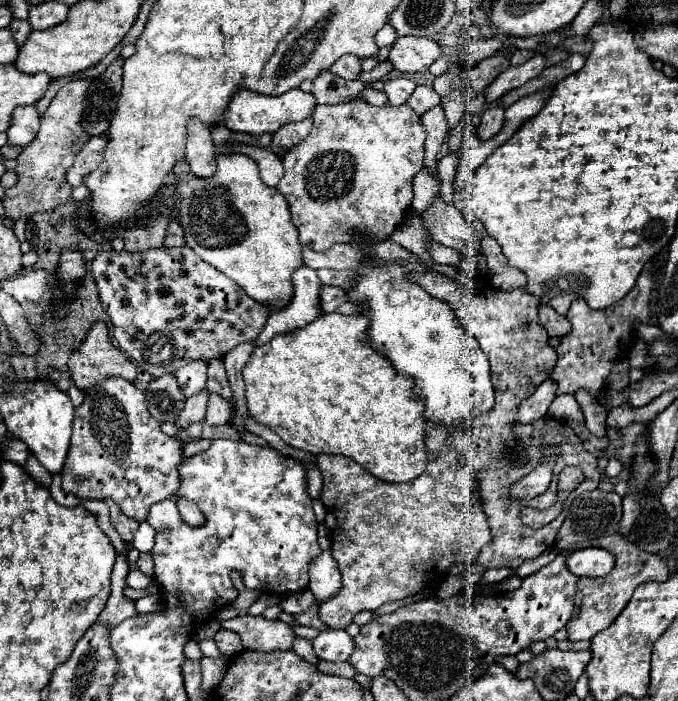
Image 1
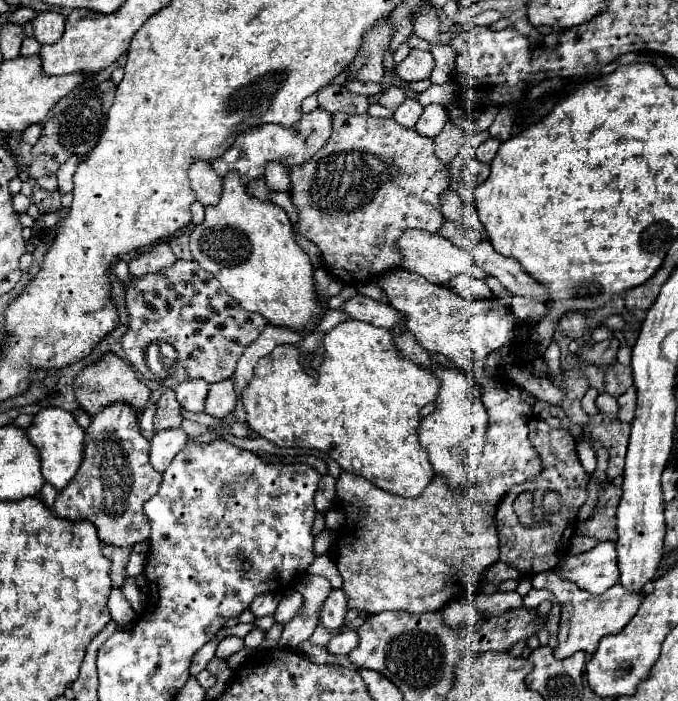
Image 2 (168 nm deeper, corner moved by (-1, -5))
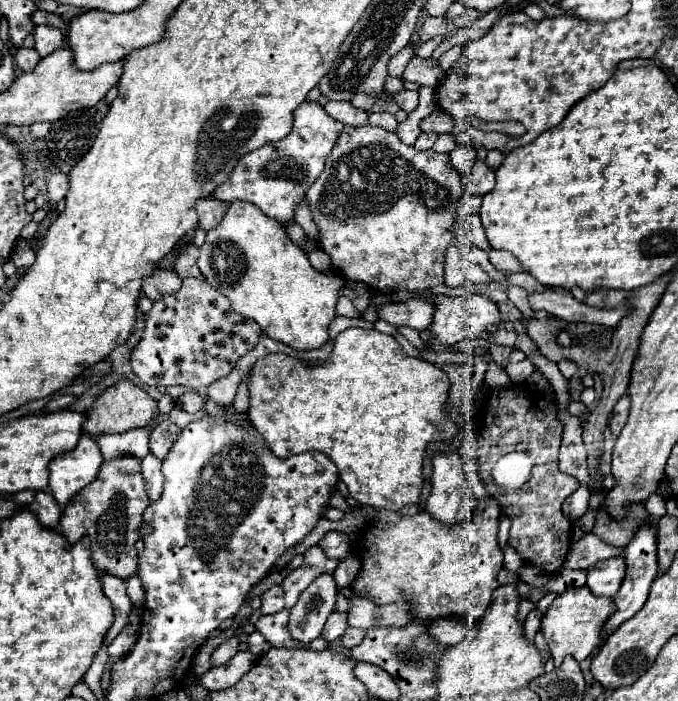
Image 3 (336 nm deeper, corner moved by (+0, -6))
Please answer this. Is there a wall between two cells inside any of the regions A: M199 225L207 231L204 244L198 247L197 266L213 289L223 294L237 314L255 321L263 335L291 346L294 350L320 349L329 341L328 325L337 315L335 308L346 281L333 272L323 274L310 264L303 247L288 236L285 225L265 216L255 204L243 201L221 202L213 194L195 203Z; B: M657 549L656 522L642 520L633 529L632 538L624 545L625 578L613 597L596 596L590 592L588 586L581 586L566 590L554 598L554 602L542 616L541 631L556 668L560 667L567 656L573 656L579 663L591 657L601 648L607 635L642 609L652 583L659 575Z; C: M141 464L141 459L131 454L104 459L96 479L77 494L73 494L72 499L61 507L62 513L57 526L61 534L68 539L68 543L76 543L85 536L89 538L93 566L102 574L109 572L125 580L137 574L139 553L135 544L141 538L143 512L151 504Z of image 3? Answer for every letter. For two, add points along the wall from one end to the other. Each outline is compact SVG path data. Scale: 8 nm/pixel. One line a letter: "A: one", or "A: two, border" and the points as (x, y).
A: two, border (228, 203), (220, 221), (207, 231)
B: two, border (613, 597), (612, 601), (615, 611), (603, 626), (603, 632), (606, 635)
C: one

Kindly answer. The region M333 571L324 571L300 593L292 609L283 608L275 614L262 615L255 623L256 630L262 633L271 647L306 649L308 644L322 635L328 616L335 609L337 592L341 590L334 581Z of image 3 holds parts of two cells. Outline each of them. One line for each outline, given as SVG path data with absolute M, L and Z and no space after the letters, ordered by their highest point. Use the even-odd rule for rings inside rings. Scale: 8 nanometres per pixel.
M324 571L314 578L310 585L300 593L294 607L289 609L288 631L295 641L308 645L312 640L322 635L326 620L335 609L334 603L336 603L337 592L341 590L336 585L332 573L333 571Z
M283 608L275 614L262 615L255 623L256 630L262 633L271 647L288 649L306 649L308 646L300 643L288 631L289 609Z

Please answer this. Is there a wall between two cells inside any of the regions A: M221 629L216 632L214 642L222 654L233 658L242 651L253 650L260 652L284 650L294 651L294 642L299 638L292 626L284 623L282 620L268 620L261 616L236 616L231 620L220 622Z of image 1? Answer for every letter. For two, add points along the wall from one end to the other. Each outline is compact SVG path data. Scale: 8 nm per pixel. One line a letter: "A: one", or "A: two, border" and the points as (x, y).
A: two, border (221, 628), (224, 627), (235, 631), (245, 649)

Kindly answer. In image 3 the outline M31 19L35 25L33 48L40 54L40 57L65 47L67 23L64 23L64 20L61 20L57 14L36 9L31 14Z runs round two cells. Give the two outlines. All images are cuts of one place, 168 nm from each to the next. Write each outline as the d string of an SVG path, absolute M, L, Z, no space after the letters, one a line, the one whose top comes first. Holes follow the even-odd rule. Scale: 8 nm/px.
M36 9L36 11L31 14L31 19L34 25L52 25L60 28L63 33L66 32L67 23L64 23L64 20L61 20L57 14Z
M35 25L33 30L34 49L40 57L51 54L54 50L65 47L65 33L52 25Z

